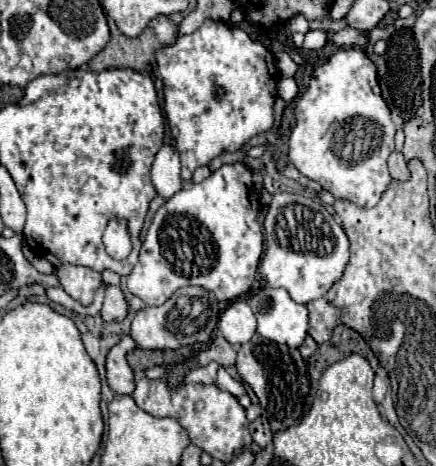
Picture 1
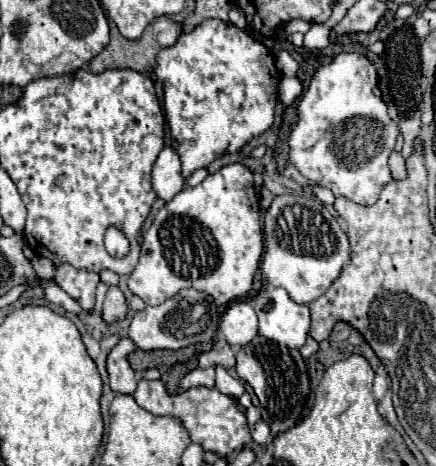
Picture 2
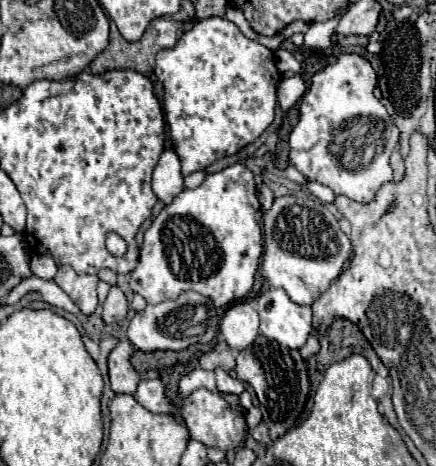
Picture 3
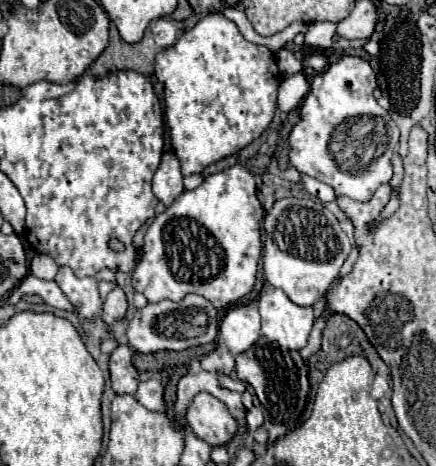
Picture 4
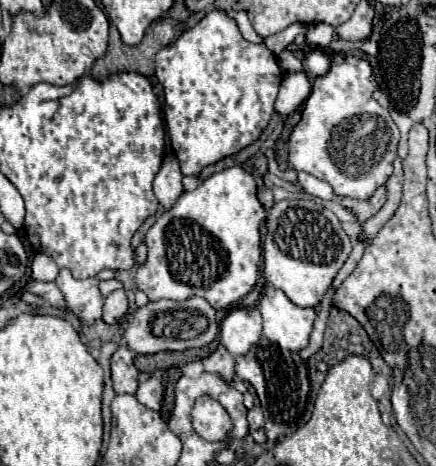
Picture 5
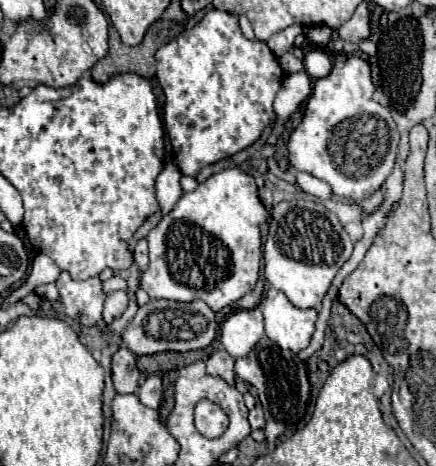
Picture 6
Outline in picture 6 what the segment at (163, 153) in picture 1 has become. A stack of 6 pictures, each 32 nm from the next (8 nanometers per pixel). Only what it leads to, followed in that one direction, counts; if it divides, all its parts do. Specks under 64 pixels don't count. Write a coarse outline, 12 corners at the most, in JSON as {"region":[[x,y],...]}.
{"region":[[166,162],[156,196],[166,216],[182,196],[176,162]]}

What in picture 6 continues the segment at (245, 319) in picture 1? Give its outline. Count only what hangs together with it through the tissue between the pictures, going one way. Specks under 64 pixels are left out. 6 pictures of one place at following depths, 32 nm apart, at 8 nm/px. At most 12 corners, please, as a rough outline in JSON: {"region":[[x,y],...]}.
{"region":[[260,308],[236,310],[220,328],[234,358],[246,356],[264,336]]}

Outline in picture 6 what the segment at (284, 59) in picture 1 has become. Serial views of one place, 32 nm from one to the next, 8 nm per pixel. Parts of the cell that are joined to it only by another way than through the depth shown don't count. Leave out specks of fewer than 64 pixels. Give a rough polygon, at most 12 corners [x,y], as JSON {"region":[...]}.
{"region":[[292,54],[280,56],[284,72],[300,72],[304,64]]}

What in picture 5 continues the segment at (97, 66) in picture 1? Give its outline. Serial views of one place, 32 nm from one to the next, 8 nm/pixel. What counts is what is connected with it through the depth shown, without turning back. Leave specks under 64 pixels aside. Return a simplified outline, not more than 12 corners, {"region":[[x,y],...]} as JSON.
{"region":[[112,28],[108,54],[92,66],[92,78],[116,72],[154,74],[160,44],[148,30],[128,46]]}

